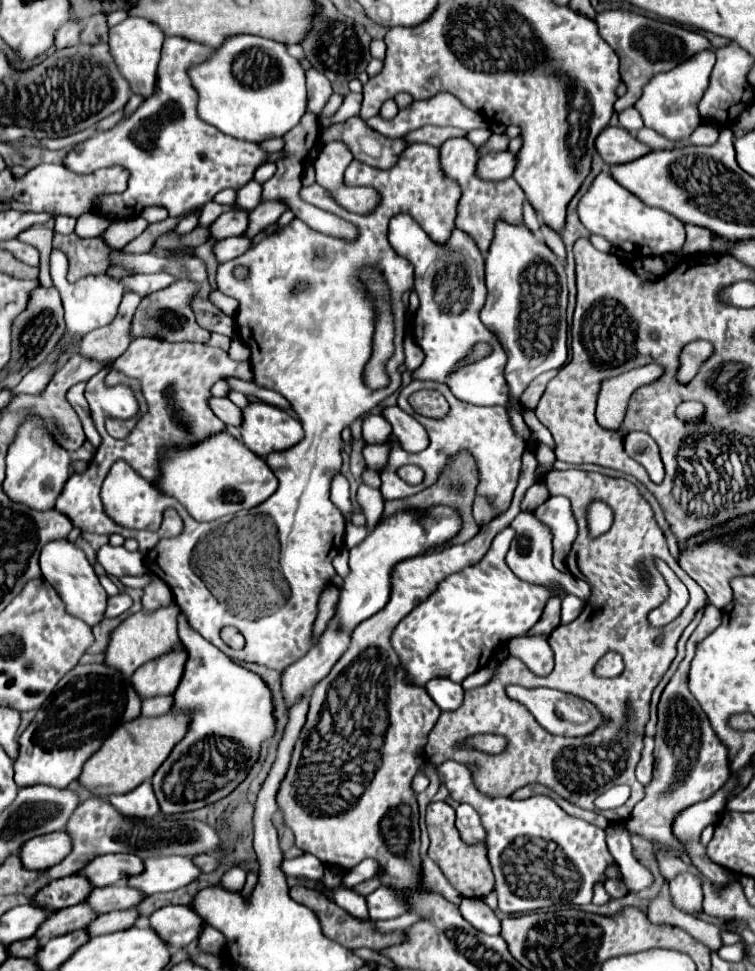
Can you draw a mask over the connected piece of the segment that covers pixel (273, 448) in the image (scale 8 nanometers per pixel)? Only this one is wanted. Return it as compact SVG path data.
M251 402L243 410L241 426L243 444L257 456L267 458L271 452L281 452L303 440L301 422L285 410L263 402Z

